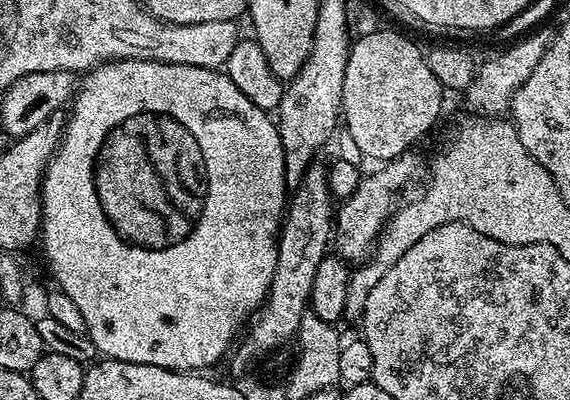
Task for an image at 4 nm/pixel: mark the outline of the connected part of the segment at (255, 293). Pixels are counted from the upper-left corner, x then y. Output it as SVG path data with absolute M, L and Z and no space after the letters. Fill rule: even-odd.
M115 59L100 67L86 71L80 76L79 90L71 100L73 116L68 116L65 130L61 132L60 140L49 157L49 164L45 166L45 176L41 178L41 234L39 247L45 250L45 263L53 274L53 279L58 283L60 294L71 297L79 313L83 313L85 330L89 339L96 345L98 352L106 359L118 359L128 363L139 365L155 365L168 371L184 371L197 373L202 369L209 369L212 363L217 363L221 358L230 354L239 332L246 326L247 320L253 312L261 306L265 296L269 293L271 277L275 273L275 261L277 260L277 236L281 230L283 212L287 206L287 188L285 185L285 166L283 165L283 145L279 141L277 124L259 105L253 101L247 101L243 93L239 93L235 83L229 79L224 70L212 67L200 67L199 65L175 65L174 63L160 63L159 61L143 61L142 59Z

